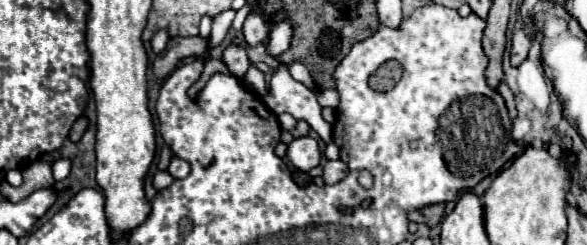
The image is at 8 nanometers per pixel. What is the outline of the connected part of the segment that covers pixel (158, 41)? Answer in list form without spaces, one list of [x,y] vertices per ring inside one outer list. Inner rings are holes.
[[[167,29],[157,31],[157,33],[155,33],[155,35],[153,35],[151,39],[151,47],[153,52],[161,53],[163,49],[165,49],[167,41],[169,41],[169,35],[167,35]]]

